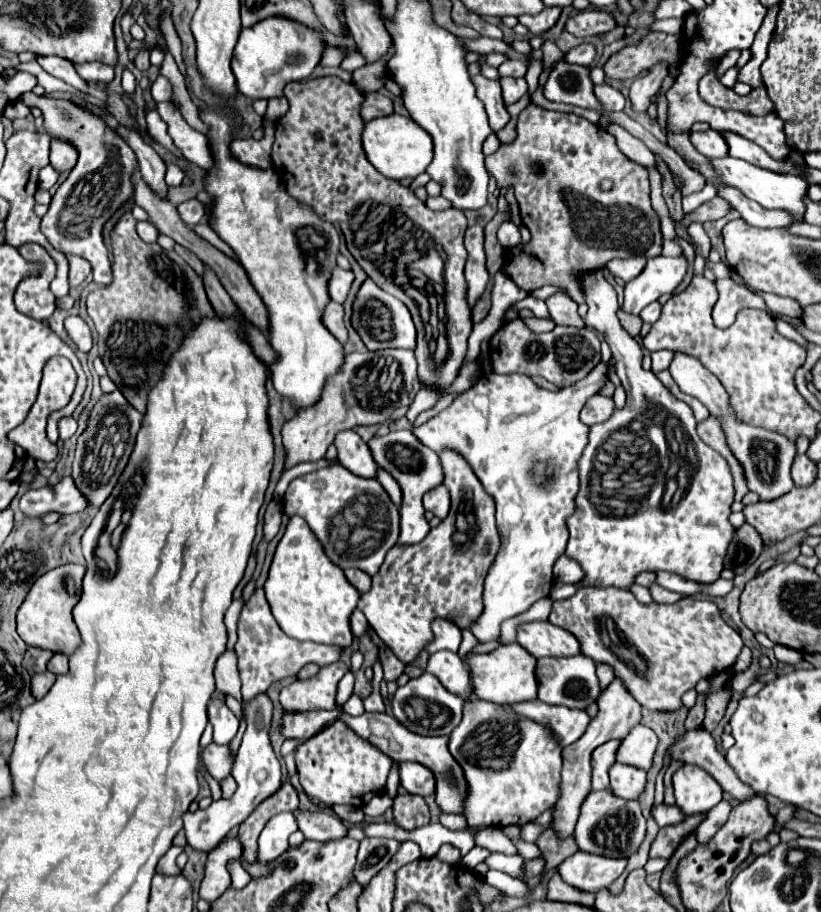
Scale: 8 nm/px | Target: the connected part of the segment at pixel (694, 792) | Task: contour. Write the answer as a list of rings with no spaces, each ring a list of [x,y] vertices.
[[[684,765],[674,773],[676,805],[688,813],[708,813],[724,797],[724,791],[712,775],[696,765]]]

